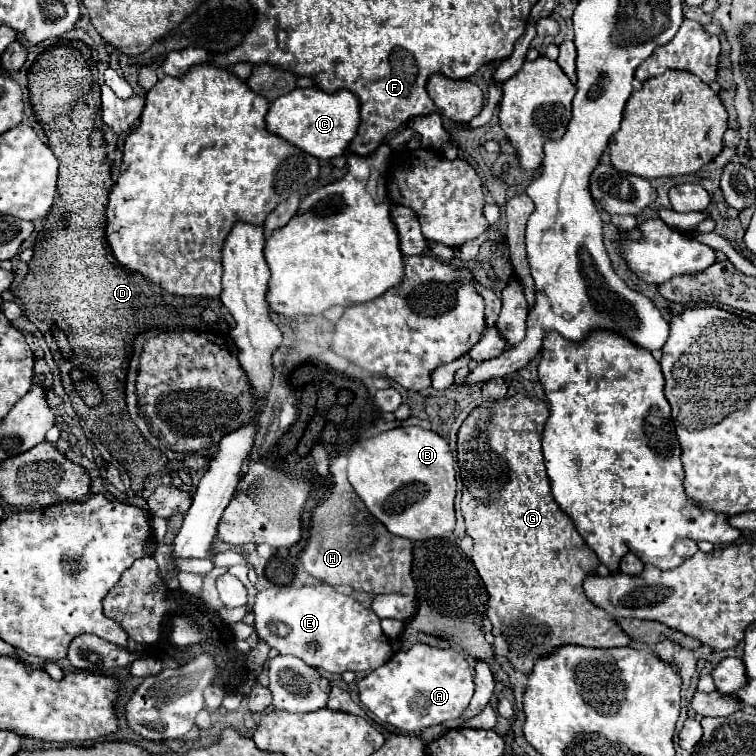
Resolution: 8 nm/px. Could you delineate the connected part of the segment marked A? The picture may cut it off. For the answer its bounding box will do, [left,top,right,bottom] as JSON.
[358,645,474,733]

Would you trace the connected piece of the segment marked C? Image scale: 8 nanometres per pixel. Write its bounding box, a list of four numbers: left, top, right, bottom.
[266,87,360,159]

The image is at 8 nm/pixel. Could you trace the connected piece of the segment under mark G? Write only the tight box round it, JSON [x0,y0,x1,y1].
[458,395,632,675]

